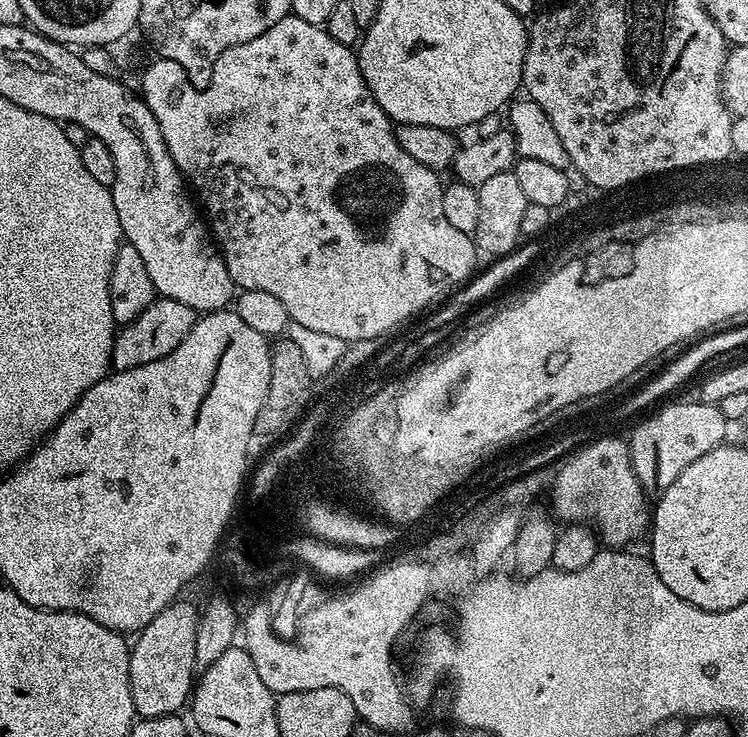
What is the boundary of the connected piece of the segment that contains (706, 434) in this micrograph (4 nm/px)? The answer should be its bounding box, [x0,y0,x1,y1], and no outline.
[627,404,730,494]

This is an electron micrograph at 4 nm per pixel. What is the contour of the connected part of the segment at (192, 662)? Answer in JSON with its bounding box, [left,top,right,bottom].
[129,600,200,719]

